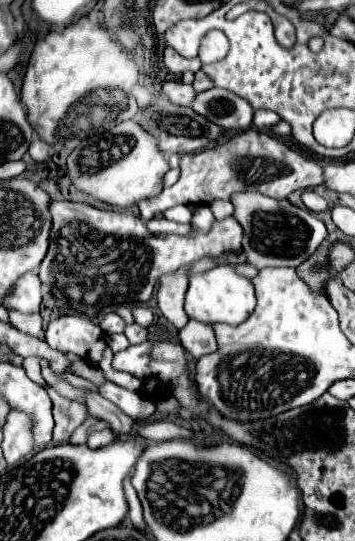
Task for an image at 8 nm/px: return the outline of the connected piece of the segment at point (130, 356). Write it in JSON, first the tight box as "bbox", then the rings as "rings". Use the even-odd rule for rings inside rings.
{"bbox":[112,341,152,381],"rings":[[[146,341],[144,345],[130,345],[128,349],[124,349],[120,353],[114,353],[112,367],[116,371],[124,371],[124,373],[130,373],[130,375],[138,377],[140,381],[152,377],[152,371],[148,369],[150,347],[152,347],[152,341]]]}

